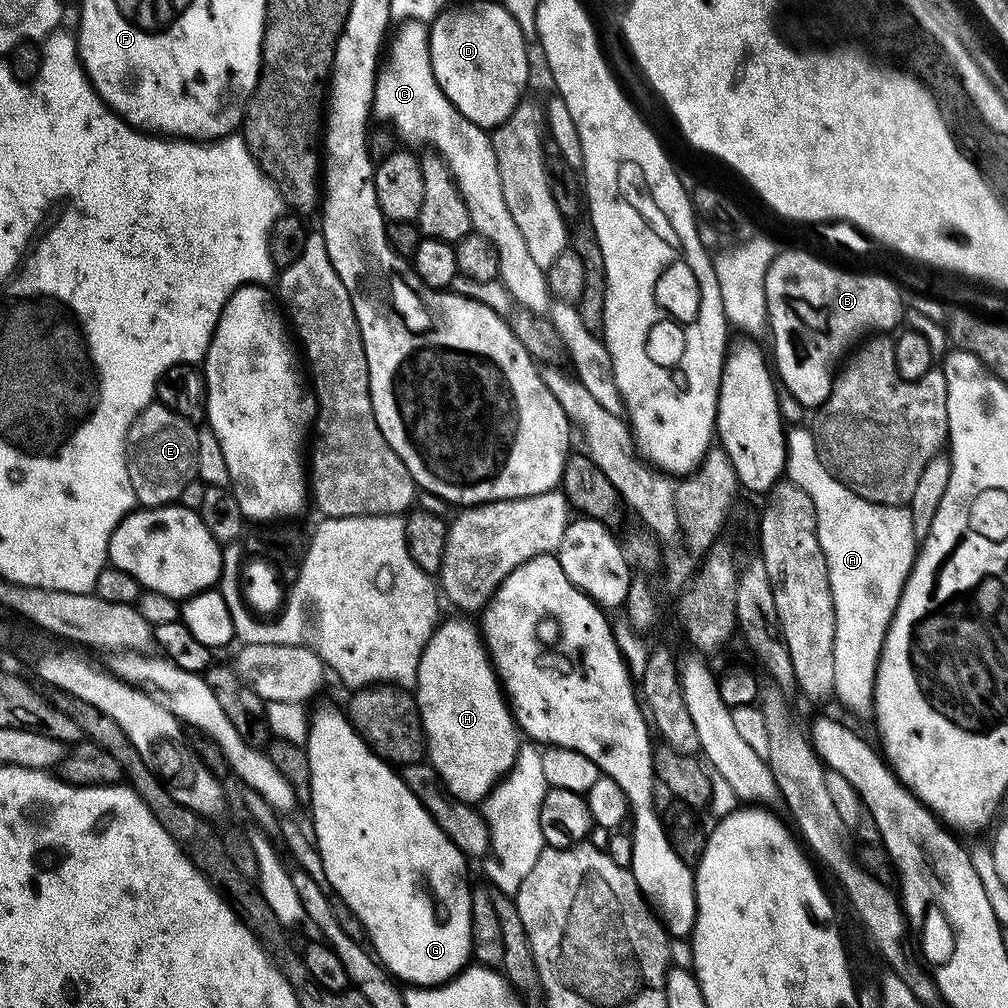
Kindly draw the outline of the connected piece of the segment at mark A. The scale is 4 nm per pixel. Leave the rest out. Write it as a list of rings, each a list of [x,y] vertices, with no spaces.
[[[796,428],[787,433],[788,441],[788,466],[786,469],[787,479],[797,484],[806,494],[810,494],[810,502],[814,502],[814,514],[816,515],[816,533],[818,542],[822,546],[822,554],[826,554],[826,570],[830,574],[830,590],[834,598],[835,610],[835,634],[834,634],[834,686],[833,695],[839,699],[854,715],[860,718],[871,719],[873,717],[873,684],[876,681],[877,662],[880,658],[881,647],[884,644],[885,634],[888,632],[889,623],[892,621],[896,612],[896,604],[900,601],[900,595],[904,589],[904,583],[908,580],[908,575],[912,573],[912,563],[916,560],[918,551],[918,541],[914,534],[914,522],[910,518],[907,507],[898,504],[875,504],[858,494],[849,490],[841,480],[837,480],[830,471],[827,464],[824,463],[820,449],[816,446],[816,437],[811,431],[804,428]]]

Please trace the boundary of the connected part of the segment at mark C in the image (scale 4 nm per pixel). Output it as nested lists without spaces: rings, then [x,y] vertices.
[[[405,20],[391,37],[386,55],[376,74],[372,91],[372,111],[377,121],[391,127],[401,141],[425,144],[425,149],[437,152],[446,162],[456,189],[470,210],[473,231],[484,236],[498,251],[499,280],[513,301],[532,313],[547,315],[552,305],[545,269],[538,267],[510,210],[502,198],[502,182],[498,178],[496,152],[489,133],[470,122],[442,94],[430,66],[428,45],[429,25],[420,20]]]

